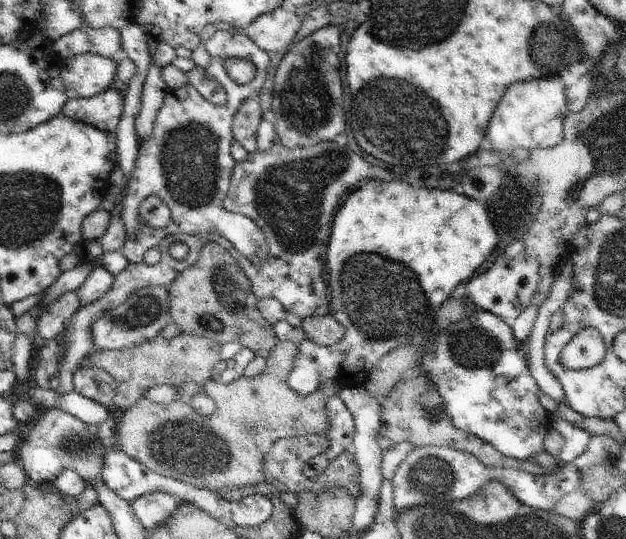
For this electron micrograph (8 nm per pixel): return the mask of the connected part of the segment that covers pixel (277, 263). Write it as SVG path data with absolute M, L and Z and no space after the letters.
M324 141L308 148L290 150L280 143L272 145L267 151L248 153L247 157L236 164L231 176L230 190L223 198L224 206L233 212L252 212L252 220L262 229L268 245L268 258L264 266L254 266L235 248L230 248L232 258L240 264L250 281L254 294L260 299L275 298L281 305L300 318L330 314L330 290L326 277L327 241L331 234L334 215L337 213L338 202L346 194L358 188L360 180L398 180L394 174L370 166L350 148L340 148L336 142Z

